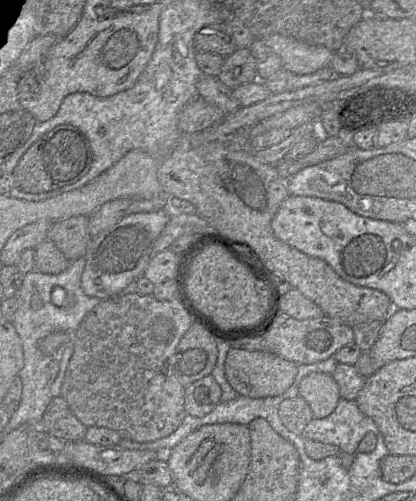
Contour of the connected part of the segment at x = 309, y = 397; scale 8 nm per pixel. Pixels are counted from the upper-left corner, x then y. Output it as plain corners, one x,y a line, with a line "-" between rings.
312,372
298,385
299,395
311,408
313,418
325,418
336,408
341,396
339,386
331,374

